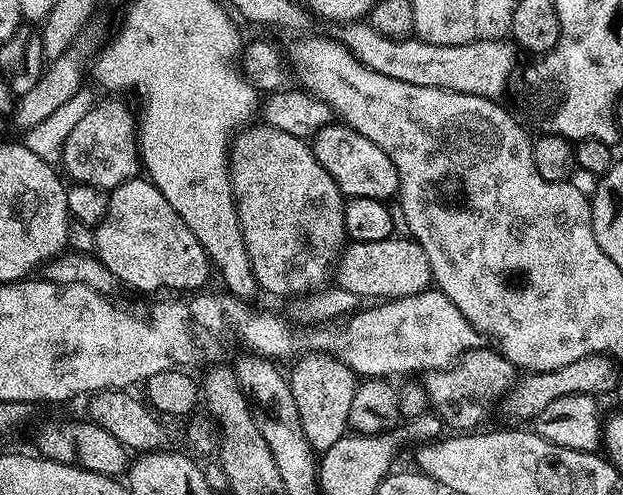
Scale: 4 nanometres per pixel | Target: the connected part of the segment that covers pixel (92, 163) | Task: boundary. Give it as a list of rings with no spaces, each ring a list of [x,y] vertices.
[[[118,99],[95,102],[94,108],[72,129],[60,167],[73,182],[103,189],[119,187],[135,178],[140,171],[135,112],[133,115]]]

